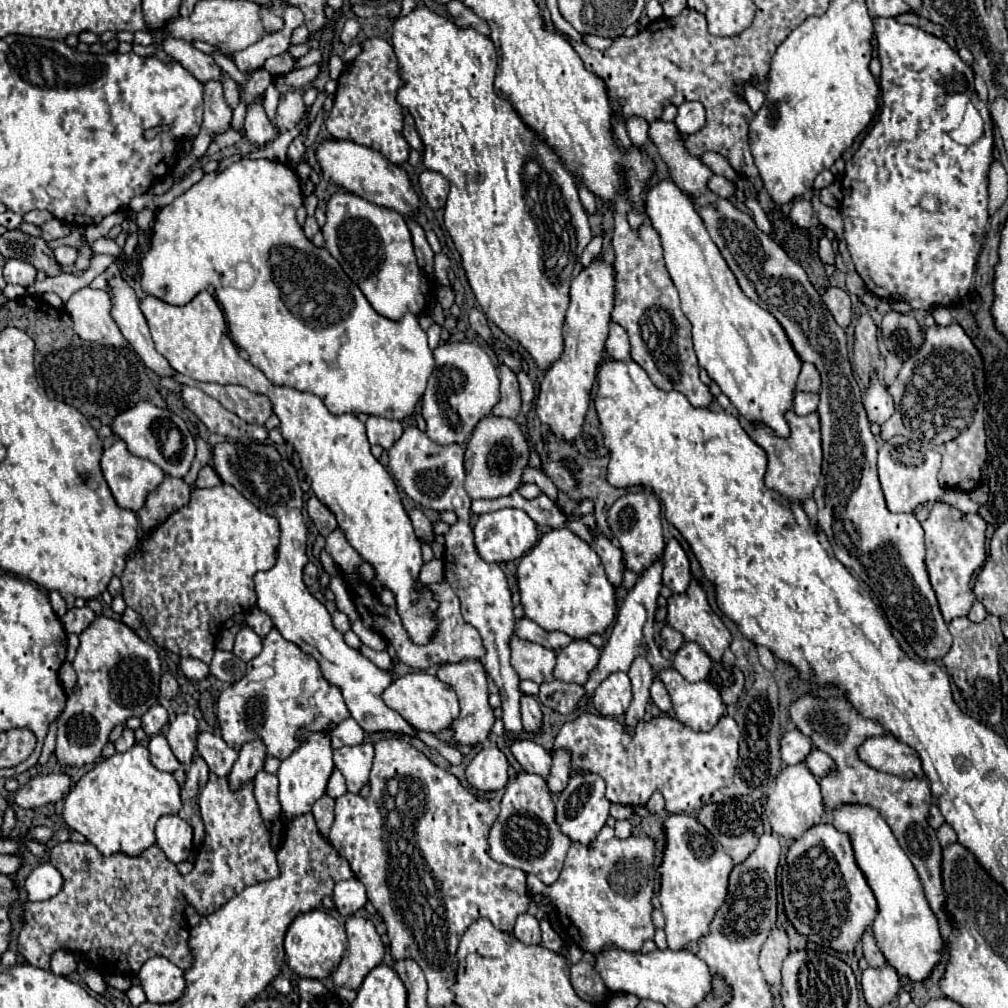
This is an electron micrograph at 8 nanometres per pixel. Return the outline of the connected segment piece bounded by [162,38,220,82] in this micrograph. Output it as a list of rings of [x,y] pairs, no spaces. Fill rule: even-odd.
[[[164,38],[162,50],[178,64],[182,64],[196,80],[208,82],[208,80],[220,80],[220,68],[218,64],[204,52],[196,50],[190,42],[178,40],[178,38]]]

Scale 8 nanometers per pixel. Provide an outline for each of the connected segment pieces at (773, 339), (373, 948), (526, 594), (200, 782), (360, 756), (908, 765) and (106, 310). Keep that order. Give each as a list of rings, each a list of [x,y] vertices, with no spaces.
[[[668,178],[668,180],[658,180],[654,186],[650,186],[646,192],[644,208],[652,226],[660,234],[666,268],[670,272],[674,286],[680,292],[682,312],[692,324],[692,340],[700,366],[722,388],[722,392],[730,398],[730,402],[746,420],[750,422],[762,420],[778,436],[788,436],[788,424],[784,420],[784,412],[792,408],[794,386],[802,368],[802,360],[796,354],[792,342],[788,340],[782,324],[768,310],[760,308],[740,290],[734,272],[728,268],[718,246],[714,246],[700,214],[696,212],[694,198],[690,198],[690,194],[686,194],[676,182]]]
[[[350,916],[346,920],[348,952],[342,958],[338,970],[332,974],[334,984],[358,990],[366,974],[384,960],[384,944],[374,924],[362,916]]]
[[[568,528],[550,530],[518,564],[518,588],[526,618],[544,630],[558,630],[574,640],[606,634],[616,618],[616,588],[606,578],[598,554]]]
[[[198,754],[194,756],[190,768],[186,770],[186,782],[182,784],[182,810],[178,816],[194,828],[194,844],[198,846],[204,840],[204,826],[198,810],[198,796],[208,782],[208,764]]]
[[[358,744],[358,746],[344,746],[334,750],[334,764],[346,778],[348,792],[358,794],[364,782],[368,780],[370,766],[374,760],[374,746],[372,744]]]
[[[872,736],[864,744],[858,746],[858,758],[866,762],[870,768],[912,778],[922,776],[920,762],[916,764],[916,752],[908,746],[898,742],[894,736]]]
[[[90,286],[80,288],[66,302],[66,312],[74,320],[74,332],[88,342],[104,346],[126,346],[120,328],[110,316],[110,292],[94,290]]]

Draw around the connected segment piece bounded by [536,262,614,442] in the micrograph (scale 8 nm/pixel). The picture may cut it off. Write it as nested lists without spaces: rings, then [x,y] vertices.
[[[592,262],[584,268],[570,286],[570,308],[564,322],[564,350],[560,358],[546,370],[540,382],[540,394],[536,400],[536,414],[542,424],[562,436],[564,440],[574,440],[584,424],[588,410],[590,390],[596,382],[598,364],[604,356],[606,334],[614,302],[614,270],[604,262]]]

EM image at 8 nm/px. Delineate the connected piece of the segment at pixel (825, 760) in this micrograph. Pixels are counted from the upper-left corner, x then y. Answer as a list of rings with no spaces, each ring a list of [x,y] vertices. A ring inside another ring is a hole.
[[[818,748],[812,750],[812,754],[804,760],[804,764],[808,766],[808,770],[810,770],[816,778],[824,778],[824,776],[836,772],[836,764],[834,764],[834,760],[832,760],[828,754],[820,752]]]

